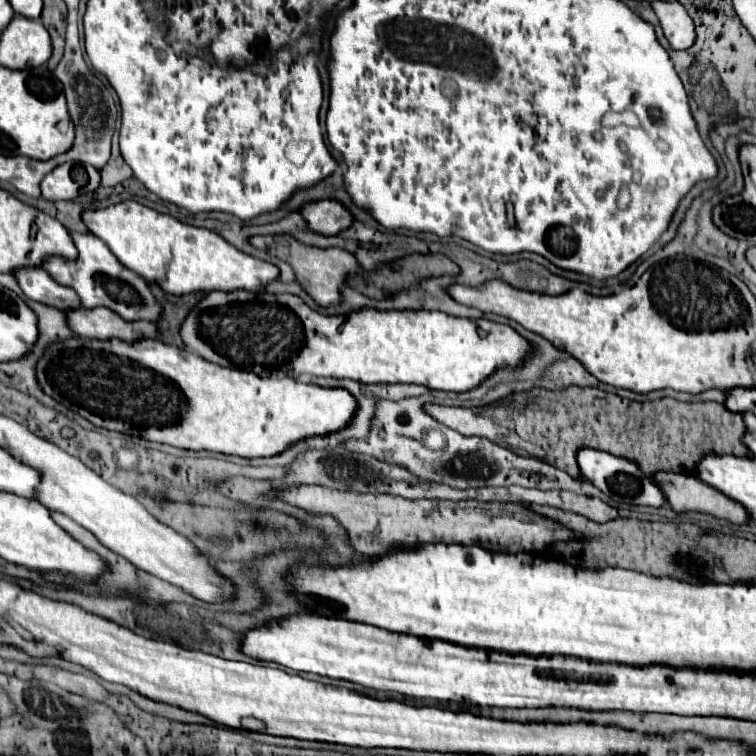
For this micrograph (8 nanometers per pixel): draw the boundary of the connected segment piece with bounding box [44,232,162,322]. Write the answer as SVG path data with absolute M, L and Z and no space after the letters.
M72 232L72 238L80 252L80 258L74 262L72 260L64 262L64 258L50 258L44 262L44 268L56 282L74 288L84 308L106 306L128 320L156 322L158 318L162 318L162 304L154 298L148 282L144 282L144 278L140 278L138 274L132 274L132 270L128 270L126 266L120 266L120 260L100 238L96 238L94 234L78 234L78 232Z

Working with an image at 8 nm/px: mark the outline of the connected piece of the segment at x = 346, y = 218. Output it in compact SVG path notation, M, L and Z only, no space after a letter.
M334 200L306 202L300 206L300 214L306 220L308 230L324 236L334 236L352 224L350 212L340 202Z

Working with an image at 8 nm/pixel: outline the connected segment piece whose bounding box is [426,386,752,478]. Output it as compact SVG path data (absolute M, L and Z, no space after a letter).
M568 386L556 392L532 388L530 392L514 394L506 400L506 416L502 410L502 418L496 408L450 408L428 404L426 410L438 422L464 436L488 438L520 456L540 458L560 470L566 470L574 478L580 476L576 454L582 448L606 450L634 460L646 474L662 470L696 474L700 458L708 454L752 456L742 442L742 436L746 434L742 414L730 412L718 402L704 402L702 406L662 398L642 404L598 388Z

